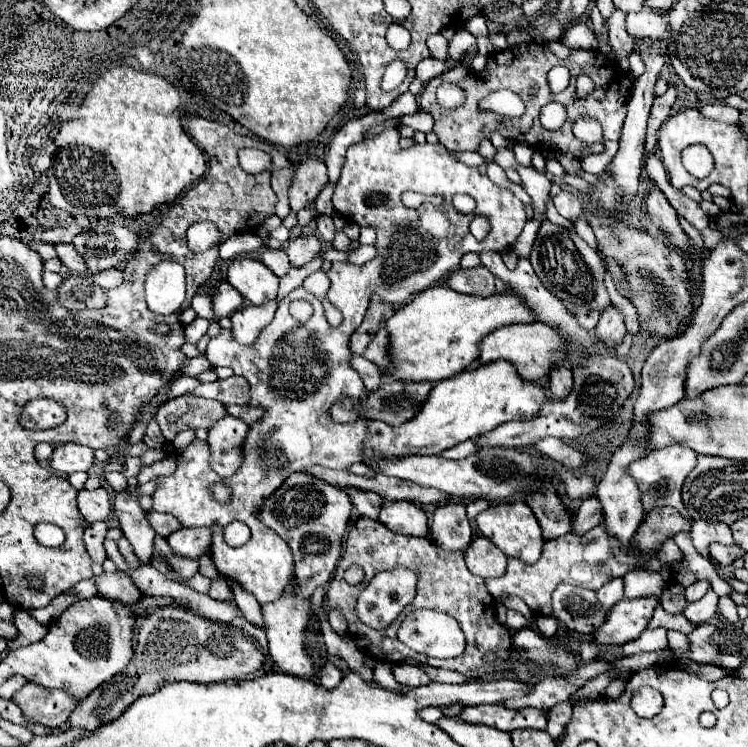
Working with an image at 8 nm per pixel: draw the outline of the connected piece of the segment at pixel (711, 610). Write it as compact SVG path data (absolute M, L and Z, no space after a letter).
M709 589L709 593L695 601L695 603L689 603L683 611L683 615L693 623L693 625L703 625L705 621L713 619L713 615L717 613L717 595L713 589Z

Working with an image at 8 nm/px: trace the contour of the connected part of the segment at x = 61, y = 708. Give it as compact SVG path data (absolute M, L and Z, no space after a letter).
M33 683L23 685L13 695L13 703L23 711L23 717L29 723L39 723L45 727L63 725L75 709L75 699L65 691L45 689Z

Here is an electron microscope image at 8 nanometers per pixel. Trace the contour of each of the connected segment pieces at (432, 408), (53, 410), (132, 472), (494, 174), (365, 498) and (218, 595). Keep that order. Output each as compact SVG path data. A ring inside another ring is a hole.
M491 361L491 365L479 365L477 369L461 371L449 379L435 383L427 403L419 415L399 427L387 425L383 421L369 421L369 437L365 441L365 459L379 455L399 455L399 453L421 453L421 455L439 455L441 451L475 439L501 423L507 421L525 421L533 419L537 409L551 399L545 393L545 385L533 381L523 381L509 361Z
M49 399L31 401L29 405L25 405L21 413L21 425L33 431L51 429L51 427L61 425L63 421L65 421L65 409Z
M129 456L126 458L125 461L125 468L120 471L122 475L124 475L126 478L130 477L137 477L137 475L140 472L141 466L142 466L142 459L140 456Z
M487 163L487 177L495 183L495 185L501 185L501 189L507 189L511 193L515 193L525 205L531 205L531 197L525 193L525 189L521 185L515 185L507 179L505 171L497 165L497 163Z
M345 489L347 493L351 493L351 503L357 507L357 511L361 513L361 517L369 517L369 519L379 519L379 511L381 511L381 503L383 499L375 493L357 493L355 489Z
M213 577L213 585L211 585L211 591L209 591L209 597L220 601L233 601L233 593L227 585L227 579L223 577Z

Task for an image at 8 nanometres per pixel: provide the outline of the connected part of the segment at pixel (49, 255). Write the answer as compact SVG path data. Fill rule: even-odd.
M29 241L30 248L33 248L33 250L37 251L45 261L49 261L49 259L53 259L53 257L57 257L55 255L55 247L53 245L47 245L47 243L42 242L34 242Z

